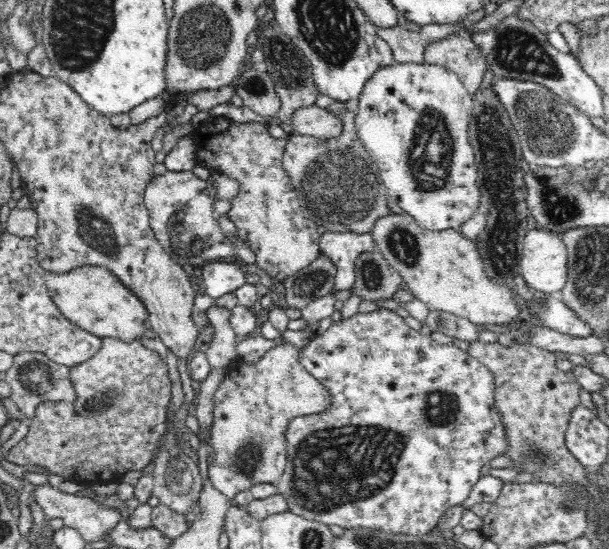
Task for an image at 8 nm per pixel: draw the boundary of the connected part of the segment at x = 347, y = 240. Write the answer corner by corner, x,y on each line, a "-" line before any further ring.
326,230
320,235
321,252
337,265
333,291
351,290
356,281
356,259
365,252
376,249
372,233
334,232

